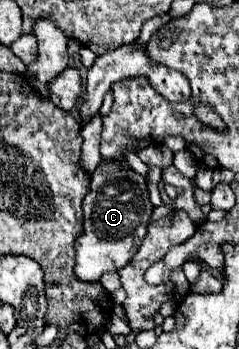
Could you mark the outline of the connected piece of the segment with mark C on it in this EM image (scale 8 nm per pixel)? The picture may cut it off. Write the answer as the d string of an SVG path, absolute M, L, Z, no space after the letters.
M101 161L91 175L91 191L83 197L83 233L75 239L75 277L97 283L103 273L127 265L147 233L151 211L147 181L135 171L119 171L117 163Z

